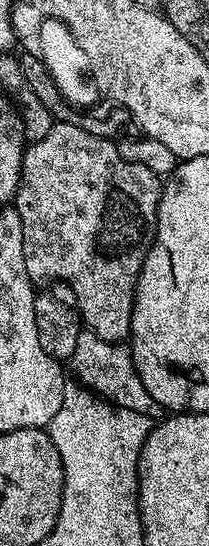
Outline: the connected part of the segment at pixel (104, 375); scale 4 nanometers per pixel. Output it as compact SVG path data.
M82 329L81 335L75 340L75 350L71 359L72 377L85 389L93 391L99 398L112 402L117 408L127 408L131 412L139 412L150 420L162 417L161 405L153 401L151 392L143 388L143 380L139 380L139 372L133 363L132 353L124 345L107 340L99 340L95 332Z

